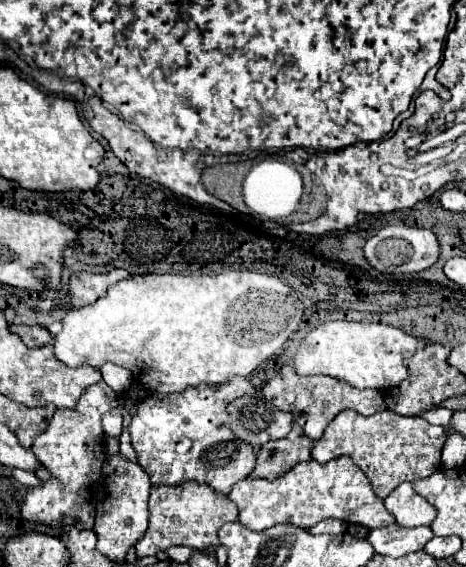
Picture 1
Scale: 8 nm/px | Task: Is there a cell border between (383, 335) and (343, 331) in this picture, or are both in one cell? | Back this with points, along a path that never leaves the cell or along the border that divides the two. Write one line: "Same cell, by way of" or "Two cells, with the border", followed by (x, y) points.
Same cell, by way of (363, 333)

